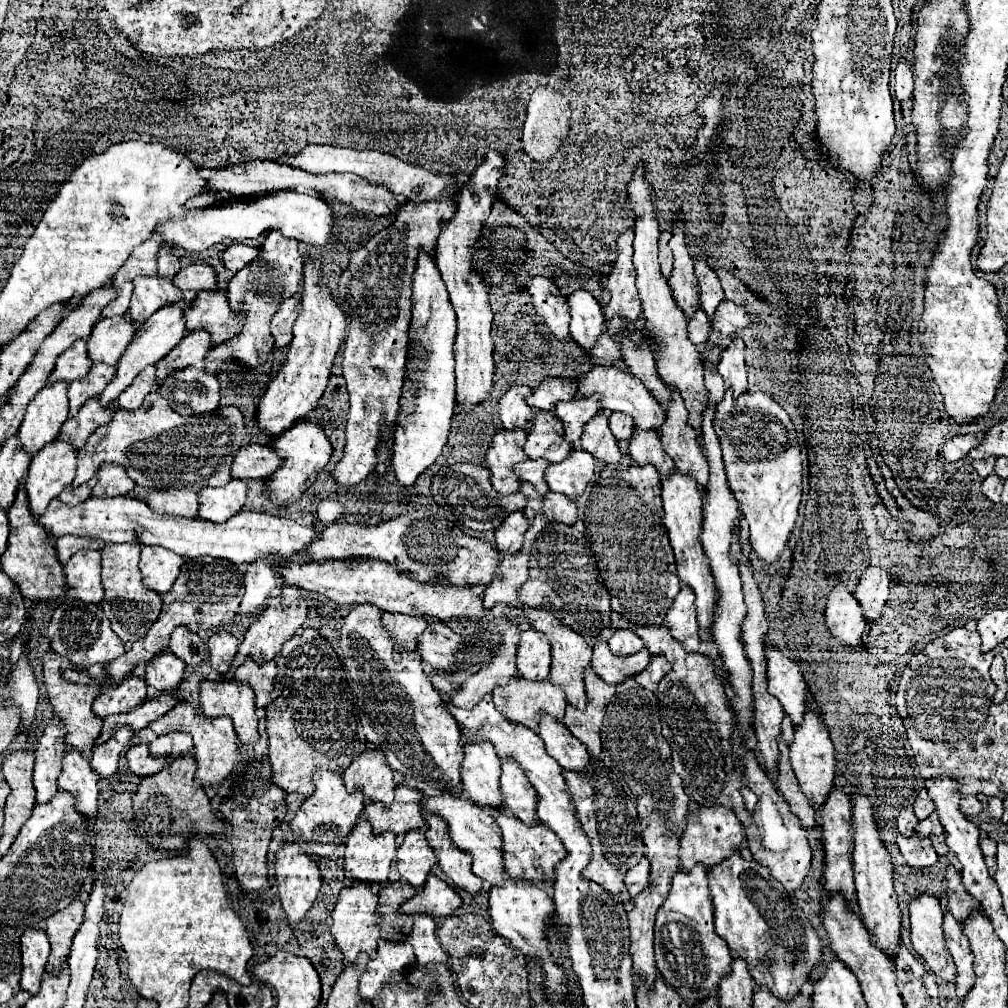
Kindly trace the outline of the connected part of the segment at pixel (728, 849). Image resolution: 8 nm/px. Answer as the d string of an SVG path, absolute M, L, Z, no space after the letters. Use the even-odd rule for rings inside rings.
M724 805L714 807L698 807L688 813L686 829L680 837L680 865L684 871L690 871L696 863L704 863L708 867L720 863L730 853L734 853L744 839L744 825L738 821L736 813Z

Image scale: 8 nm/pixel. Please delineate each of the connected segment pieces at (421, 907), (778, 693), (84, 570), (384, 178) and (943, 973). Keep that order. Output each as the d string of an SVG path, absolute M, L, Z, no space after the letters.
M429 875L424 891L416 895L418 903L414 899L414 903L404 903L400 905L400 913L408 913L408 915L432 915L432 917L444 917L444 915L452 915L460 905L462 899L456 891L450 887L445 881Z
M766 645L764 653L768 661L768 691L782 703L792 723L800 725L808 697L808 687L802 671L796 661L788 659L778 647Z
M78 551L64 563L68 593L84 603L100 603L104 589L100 583L100 551Z
M310 143L294 155L276 155L274 161L304 169L308 173L332 173L332 171L334 173L354 173L354 175L364 177L366 181L376 181L378 185L386 185L394 195L402 195L406 199L412 199L412 195L424 195L424 199L436 197L448 185L448 175L436 175L432 171L408 165L390 153L372 151L372 149L358 151L358 149L342 149L342 147L332 147L332 145Z
M920 895L910 901L912 945L920 959L944 981L956 983L956 965L946 949L942 931L942 905L932 895Z

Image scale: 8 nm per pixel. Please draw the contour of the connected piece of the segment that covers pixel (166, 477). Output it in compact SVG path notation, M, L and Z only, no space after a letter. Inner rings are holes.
M148 393L140 405L140 409L136 411L124 411L118 409L114 419L108 425L98 427L90 437L88 443L84 445L82 451L78 451L78 471L74 477L72 485L82 485L86 481L90 481L100 463L118 463L126 469L128 477L140 485L140 487L148 487L148 489L190 489L190 491L200 491L204 487L216 487L216 485L226 485L232 477L224 477L224 471L230 471L230 465L234 461L234 455L248 443L246 441L246 425L244 425L244 415L238 407L228 405L228 407L218 407L216 411L208 413L208 415L190 415L190 417L182 417L178 415L174 409L170 409L168 401L160 395L160 393ZM208 469L212 473L220 471L222 477L208 477Z

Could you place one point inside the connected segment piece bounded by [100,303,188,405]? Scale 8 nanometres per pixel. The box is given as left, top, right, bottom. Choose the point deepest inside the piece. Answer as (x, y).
(160, 333)

